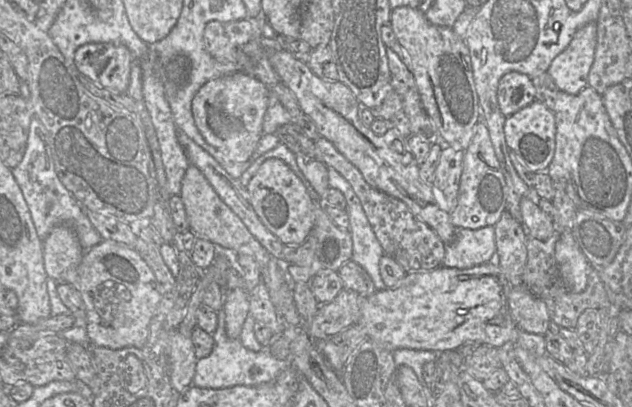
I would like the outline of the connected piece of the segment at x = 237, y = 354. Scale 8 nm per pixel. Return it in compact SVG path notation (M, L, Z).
M221 310L218 311L217 329L212 335L215 342L212 352L207 357L198 359L196 363L195 375L192 384L196 387L222 389L233 386L257 386L271 382L274 378L276 378L282 372L286 371L287 368L291 366L291 358L280 360L270 355L267 350L253 352L246 349L239 339L228 338L225 330L225 314Z

